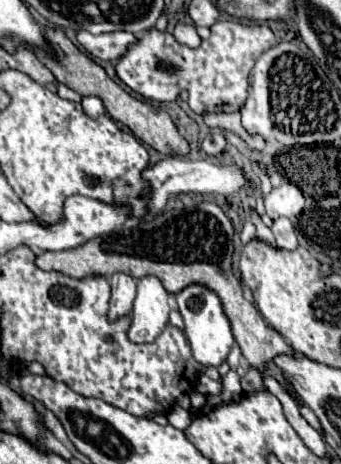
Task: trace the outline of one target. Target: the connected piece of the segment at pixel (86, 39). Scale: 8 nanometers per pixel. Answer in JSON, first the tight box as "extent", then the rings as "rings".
{"extent":[77,30,135,62],"rings":[[[87,30],[77,32],[79,44],[95,58],[115,62],[131,42],[135,42],[133,34],[127,32],[111,32],[111,34],[89,34]]]}

